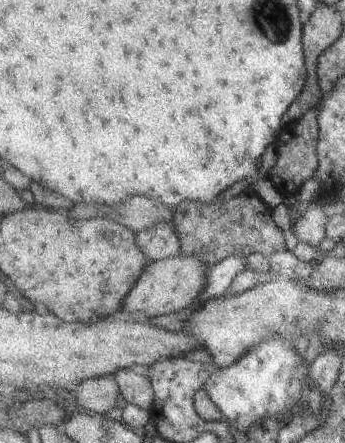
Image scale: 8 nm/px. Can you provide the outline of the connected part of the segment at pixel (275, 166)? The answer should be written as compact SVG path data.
M317 110L310 111L296 124L284 128L274 145L277 150L277 161L272 164L267 174L282 197L296 198L302 184L315 176L320 164L317 154L319 137L320 127L317 121Z

